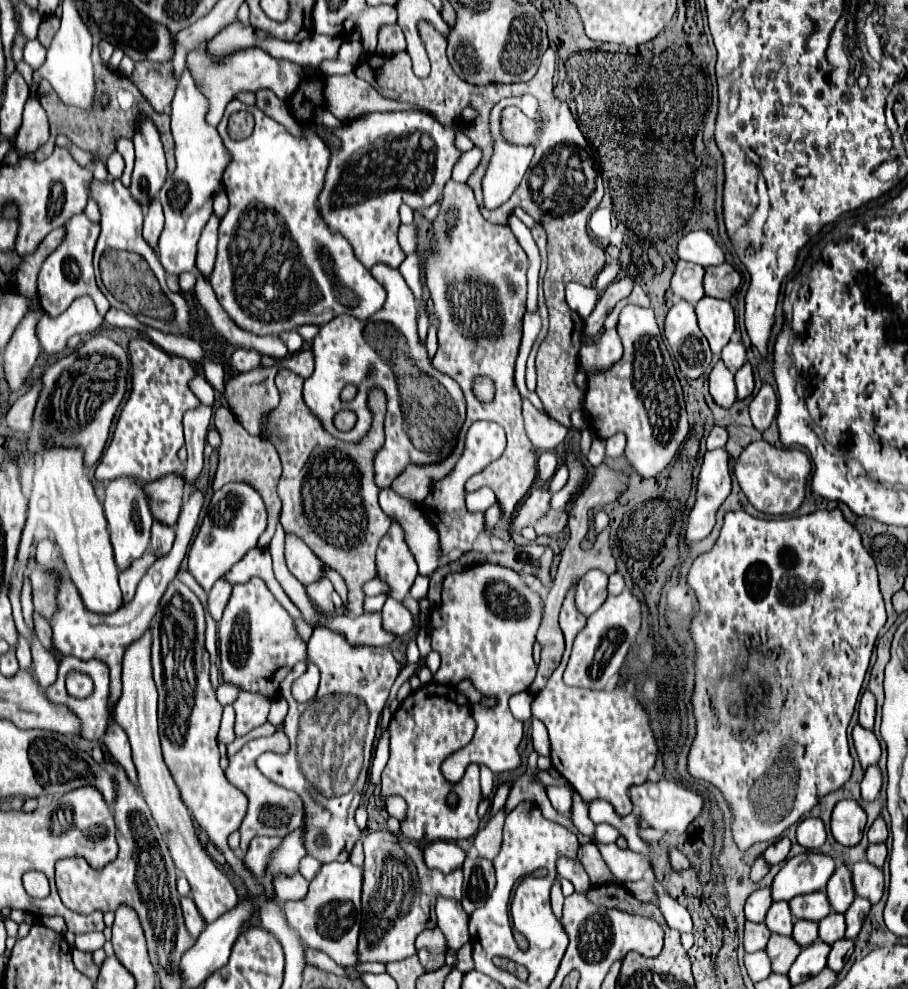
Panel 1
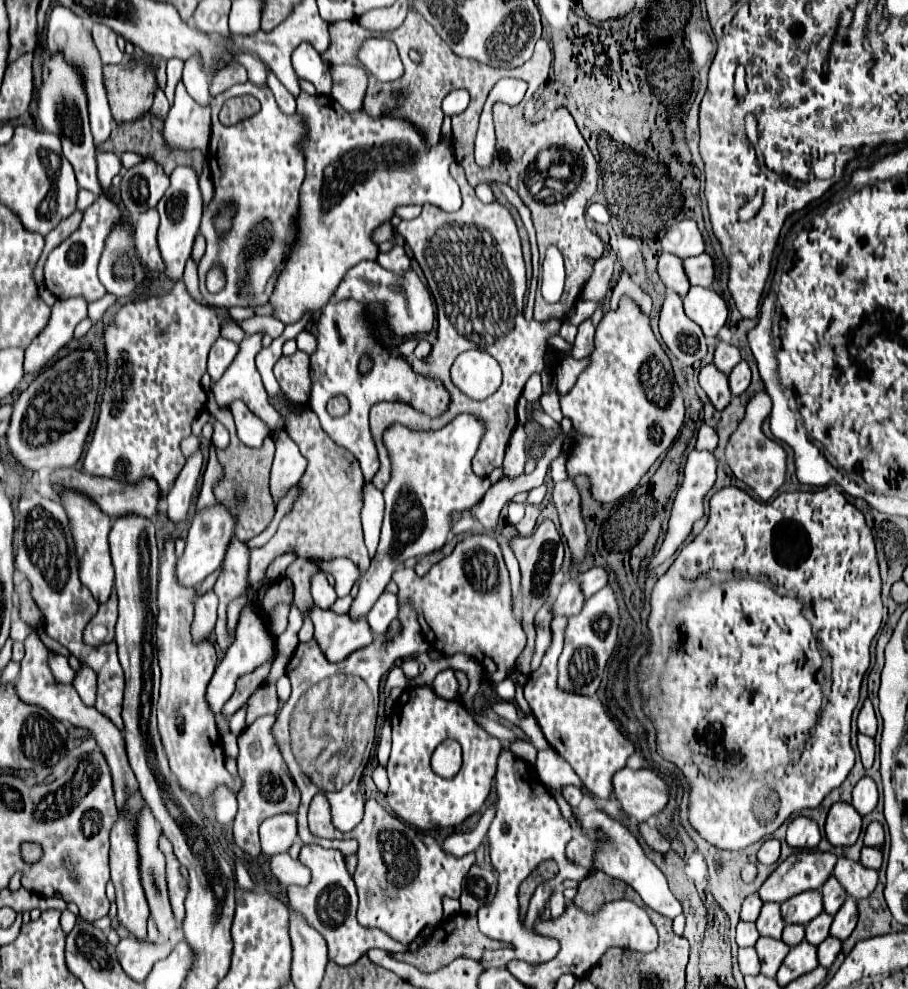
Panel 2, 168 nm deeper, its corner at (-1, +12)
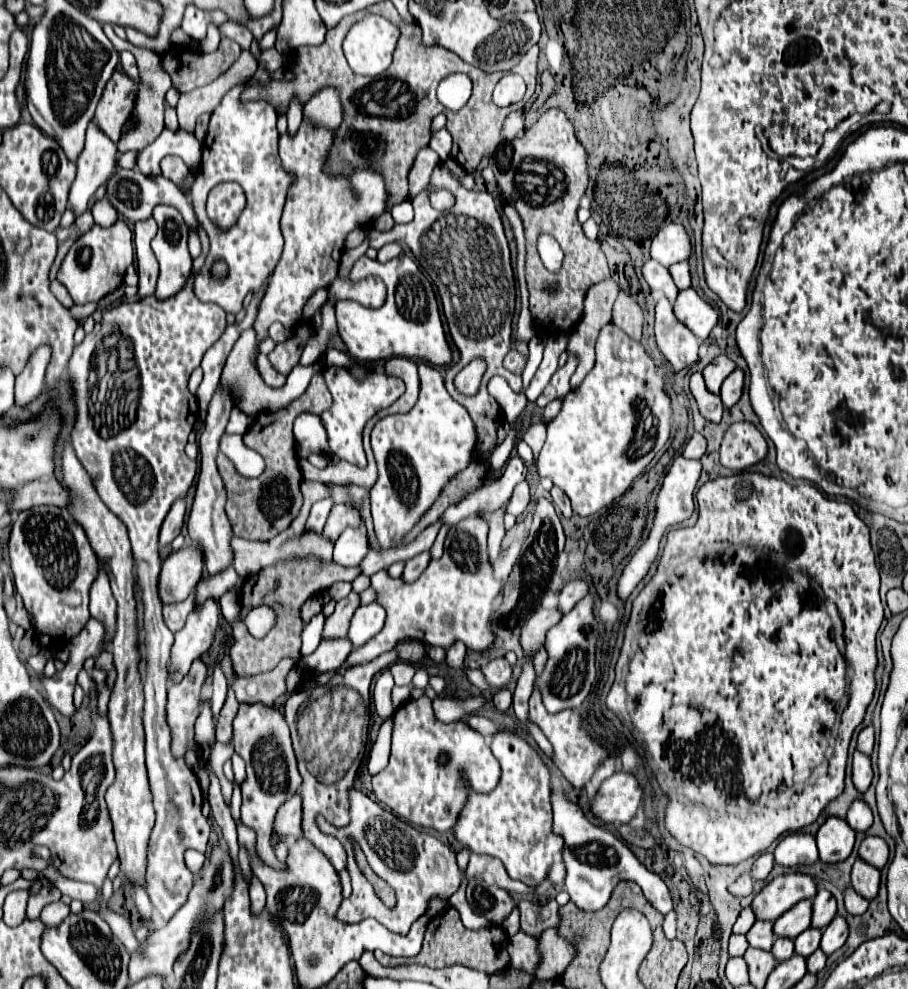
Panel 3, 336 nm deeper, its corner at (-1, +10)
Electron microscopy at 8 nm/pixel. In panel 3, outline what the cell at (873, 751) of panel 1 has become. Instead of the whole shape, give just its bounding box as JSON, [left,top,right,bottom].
[853,750,873,792]

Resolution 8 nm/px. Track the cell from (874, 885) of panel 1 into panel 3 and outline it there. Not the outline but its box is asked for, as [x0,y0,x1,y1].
[845,886,869,916]

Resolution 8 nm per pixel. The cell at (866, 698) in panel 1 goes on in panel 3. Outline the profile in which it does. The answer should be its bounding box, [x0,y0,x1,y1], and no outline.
[857,724,875,754]

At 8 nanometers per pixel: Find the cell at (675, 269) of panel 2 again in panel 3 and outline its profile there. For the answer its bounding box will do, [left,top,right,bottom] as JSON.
[643,260,679,302]

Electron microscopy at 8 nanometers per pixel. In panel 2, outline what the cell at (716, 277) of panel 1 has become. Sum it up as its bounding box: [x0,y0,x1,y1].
[683,254,713,286]

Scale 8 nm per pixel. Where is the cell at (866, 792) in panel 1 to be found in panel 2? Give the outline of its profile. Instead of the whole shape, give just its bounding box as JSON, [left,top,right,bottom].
[851,776,877,816]

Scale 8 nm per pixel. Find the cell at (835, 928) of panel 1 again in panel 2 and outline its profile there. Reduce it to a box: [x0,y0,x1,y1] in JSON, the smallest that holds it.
[805,912,833,946]

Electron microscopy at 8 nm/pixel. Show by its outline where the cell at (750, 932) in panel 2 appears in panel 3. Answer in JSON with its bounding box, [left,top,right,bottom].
[729,934,749,956]

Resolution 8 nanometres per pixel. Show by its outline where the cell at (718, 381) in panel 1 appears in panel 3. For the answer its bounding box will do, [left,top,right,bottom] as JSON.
[691,372,723,424]

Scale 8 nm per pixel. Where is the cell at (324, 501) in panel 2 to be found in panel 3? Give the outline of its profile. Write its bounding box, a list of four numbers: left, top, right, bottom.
[323,504,361,544]

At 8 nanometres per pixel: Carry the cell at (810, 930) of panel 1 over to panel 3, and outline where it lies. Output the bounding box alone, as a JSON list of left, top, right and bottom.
[771,938,795,962]

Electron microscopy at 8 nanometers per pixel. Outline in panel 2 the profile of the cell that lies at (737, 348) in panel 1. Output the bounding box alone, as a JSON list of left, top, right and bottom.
[713,342,741,374]

